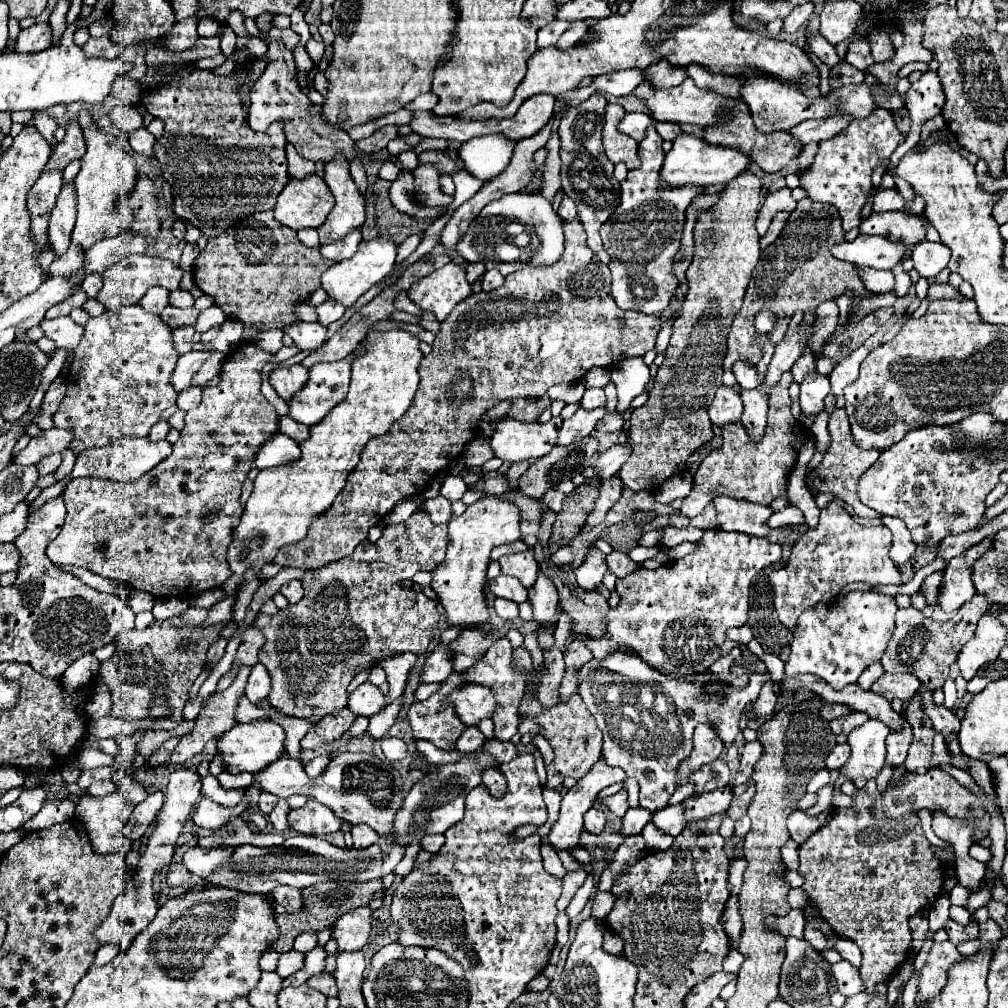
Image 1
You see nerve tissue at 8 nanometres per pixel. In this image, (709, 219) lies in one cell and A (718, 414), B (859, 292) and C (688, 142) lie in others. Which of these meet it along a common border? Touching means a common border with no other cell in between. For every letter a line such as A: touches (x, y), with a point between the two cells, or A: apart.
A: touches (711, 402)
B: touches (739, 310)
C: touches (738, 174)

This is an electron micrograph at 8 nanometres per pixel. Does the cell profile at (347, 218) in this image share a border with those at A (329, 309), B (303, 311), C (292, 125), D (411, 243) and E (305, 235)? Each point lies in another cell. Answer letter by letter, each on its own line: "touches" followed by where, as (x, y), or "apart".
A: apart
B: apart
C: touches (342, 153)
D: apart
E: touches (319, 236)

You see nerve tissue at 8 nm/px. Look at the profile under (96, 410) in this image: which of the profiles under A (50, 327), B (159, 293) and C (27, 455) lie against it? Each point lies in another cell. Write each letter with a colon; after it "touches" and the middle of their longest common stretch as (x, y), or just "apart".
A: touches (80, 341)
B: touches (148, 310)
C: touches (65, 430)

